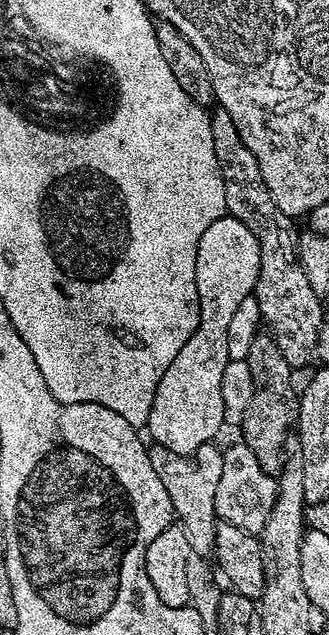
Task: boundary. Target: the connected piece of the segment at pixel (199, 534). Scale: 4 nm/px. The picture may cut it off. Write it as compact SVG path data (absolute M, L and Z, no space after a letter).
M207 444L188 455L175 454L159 445L153 445L151 449L147 451L148 465L156 473L156 478L162 480L164 494L170 496L175 521L184 530L186 539L190 540L190 545L196 552L203 556L211 555L218 521L214 492L218 490L218 476L222 476L224 459L221 447Z

